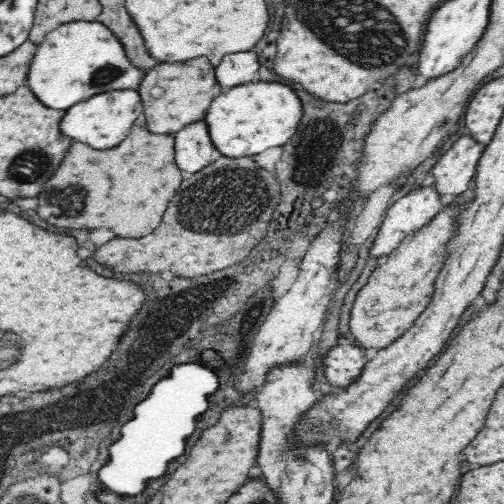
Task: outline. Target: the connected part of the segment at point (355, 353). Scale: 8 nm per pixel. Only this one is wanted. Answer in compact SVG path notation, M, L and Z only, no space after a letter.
M337 345L330 349L324 359L325 377L328 379L329 388L342 389L352 386L368 361L360 346Z

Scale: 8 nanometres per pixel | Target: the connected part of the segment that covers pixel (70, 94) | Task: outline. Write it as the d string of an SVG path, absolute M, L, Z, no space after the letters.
M68 22L46 34L46 40L38 45L30 59L26 86L35 97L48 108L68 110L71 106L88 100L95 94L102 94L116 88L139 88L142 74L130 64L118 39L103 24L96 22Z

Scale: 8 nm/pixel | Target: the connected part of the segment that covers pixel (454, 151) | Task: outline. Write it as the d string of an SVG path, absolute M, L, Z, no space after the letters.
M463 134L441 156L430 170L435 176L436 189L440 195L460 195L472 186L478 172L478 162L486 145L469 134Z

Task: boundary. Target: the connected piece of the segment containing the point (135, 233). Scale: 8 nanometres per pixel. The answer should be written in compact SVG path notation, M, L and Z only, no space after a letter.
M138 118L128 138L114 150L90 150L74 142L38 194L36 212L52 228L108 228L116 238L144 238L158 228L180 182L180 170L174 164L174 138L150 134L146 120Z

